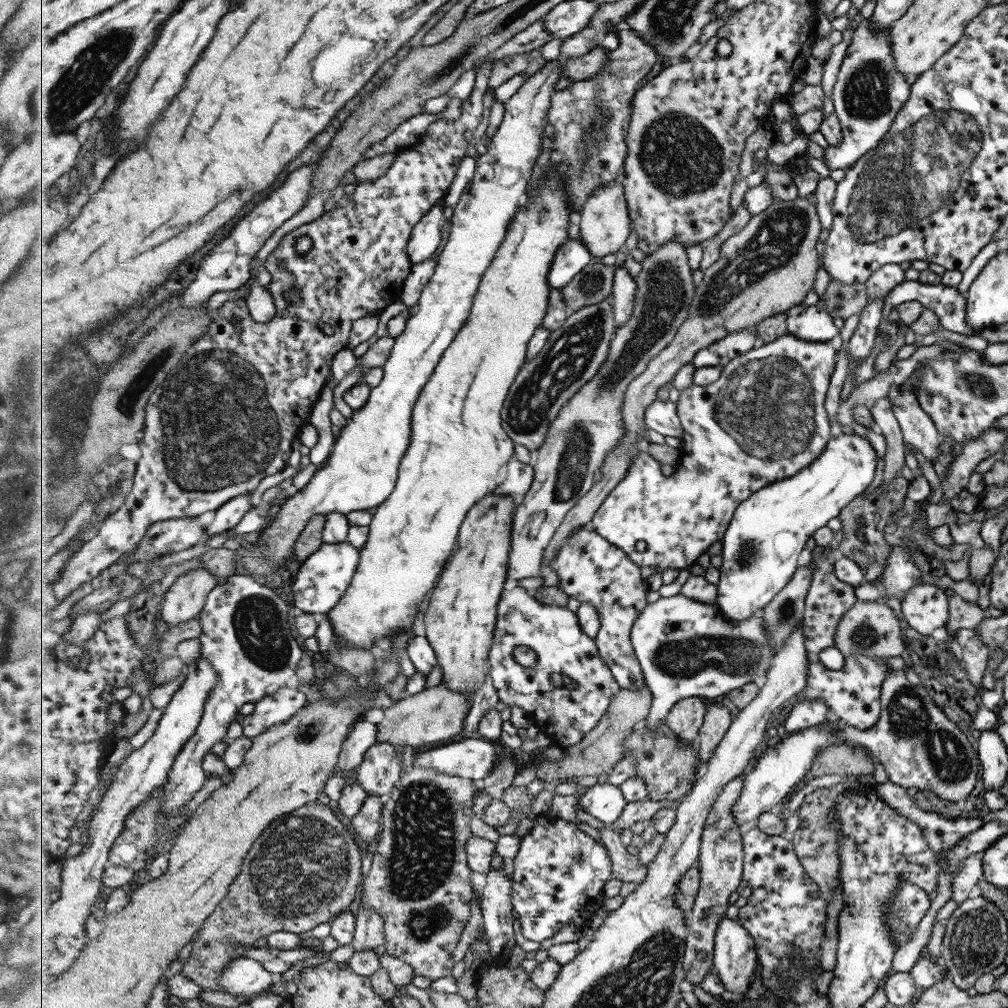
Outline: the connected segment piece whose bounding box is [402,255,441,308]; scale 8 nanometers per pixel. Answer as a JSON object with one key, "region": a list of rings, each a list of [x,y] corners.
{"region":[[[435,256],[432,260],[428,260],[421,264],[414,265],[414,269],[407,284],[402,297],[402,302],[408,307],[418,308],[423,293],[427,290],[428,284],[436,275],[436,268],[440,262],[440,256]]]}

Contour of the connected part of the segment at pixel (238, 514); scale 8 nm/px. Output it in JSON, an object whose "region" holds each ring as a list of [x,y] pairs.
{"region":[[[244,494],[244,496],[238,496],[230,503],[224,504],[224,506],[216,511],[218,516],[216,520],[209,526],[208,533],[210,536],[216,536],[226,532],[226,530],[235,529],[250,510],[254,509],[252,505],[252,494]]]}

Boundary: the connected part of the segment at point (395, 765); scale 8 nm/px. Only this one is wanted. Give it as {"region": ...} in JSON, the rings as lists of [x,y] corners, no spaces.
{"region":[[[379,742],[370,749],[358,771],[359,784],[369,797],[389,799],[402,777],[403,761],[399,748],[389,743]]]}

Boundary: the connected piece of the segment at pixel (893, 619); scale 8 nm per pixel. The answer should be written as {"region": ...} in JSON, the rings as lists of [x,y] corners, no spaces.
{"region":[[[860,601],[847,611],[836,628],[836,646],[843,656],[864,655],[867,657],[905,656],[906,641],[902,637],[900,619],[894,609],[883,601]]]}

